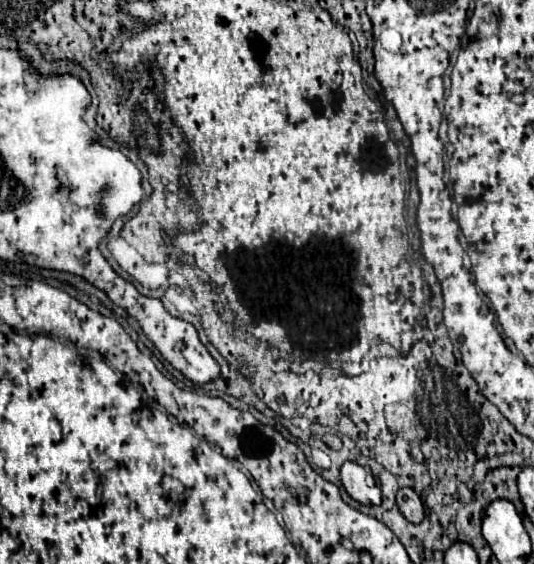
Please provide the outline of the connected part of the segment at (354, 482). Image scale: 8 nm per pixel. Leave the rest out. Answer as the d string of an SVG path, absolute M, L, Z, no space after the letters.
M347 461L341 467L341 483L347 491L347 495L363 505L379 505L381 503L381 487L373 479L371 471L367 467L361 467L359 463Z

